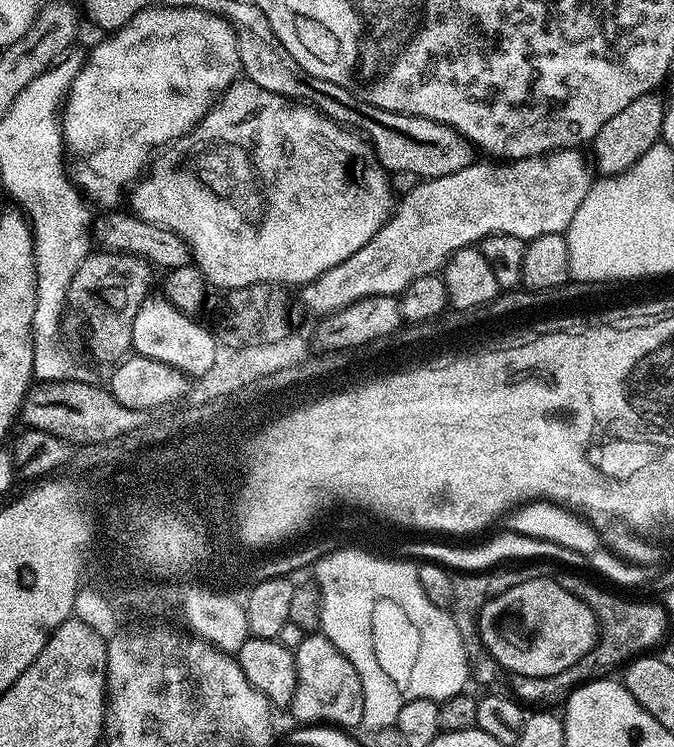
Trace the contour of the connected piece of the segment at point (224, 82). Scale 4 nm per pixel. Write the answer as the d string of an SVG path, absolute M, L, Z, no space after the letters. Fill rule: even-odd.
M148 8L145 12L140 12L136 15L129 24L116 29L114 34L104 39L108 40L102 41L93 52L91 50L87 53L87 60L80 69L80 73L74 80L71 90L69 90L67 100L63 104L63 137L67 147L76 150L77 154L84 159L85 166L102 183L109 184L112 188L120 188L123 184L129 183L128 185L131 185L145 171L146 165L153 159L154 153L157 150L163 149L180 136L185 136L219 102L224 91L230 85L236 83L242 69L240 66L240 55L238 54L236 31L232 29L232 25L221 16L215 16L197 8Z

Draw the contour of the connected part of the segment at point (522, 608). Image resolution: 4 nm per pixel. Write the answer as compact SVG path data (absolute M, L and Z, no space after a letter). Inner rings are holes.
M534 578L512 586L480 608L478 633L485 650L512 676L550 676L574 666L596 645L596 613L586 601L564 590L554 578Z

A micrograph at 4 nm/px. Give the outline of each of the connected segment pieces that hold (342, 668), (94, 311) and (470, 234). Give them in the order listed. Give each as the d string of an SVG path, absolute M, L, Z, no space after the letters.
M323 634L305 635L302 646L294 649L294 655L296 658L296 689L290 712L300 719L297 721L304 726L335 726L341 730L359 729L364 709L362 678L358 678L358 670L354 670L350 658L346 658L346 654L342 654L342 650L338 650L338 646L334 646L334 642L330 642Z
M92 250L74 273L68 292L67 307L73 312L81 312L84 320L88 323L88 344L92 347L92 356L101 360L107 366L115 365L117 362L129 355L132 348L132 331L134 330L134 317L138 315L138 306L148 299L152 284L152 272L148 261L140 259L139 256L127 256L124 252L105 252L103 250Z
M561 150L526 160L484 162L488 164L473 162L442 178L421 179L399 197L382 230L378 230L378 234L374 234L374 238L370 238L358 254L350 254L346 262L338 262L338 266L326 270L317 280L303 285L305 306L317 312L318 317L325 318L359 300L396 296L418 278L439 273L459 248L479 245L481 240L494 234L510 234L527 242L542 234L567 233L578 206L582 206L582 198L586 198L588 189L594 183L593 177L588 177L588 168L580 154L576 150Z

